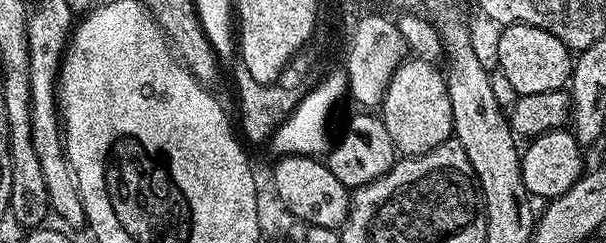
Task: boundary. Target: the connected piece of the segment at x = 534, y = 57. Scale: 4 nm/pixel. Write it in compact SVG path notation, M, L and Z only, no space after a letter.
M510 24L496 40L495 63L518 96L558 91L571 81L573 53L554 34L529 24Z

